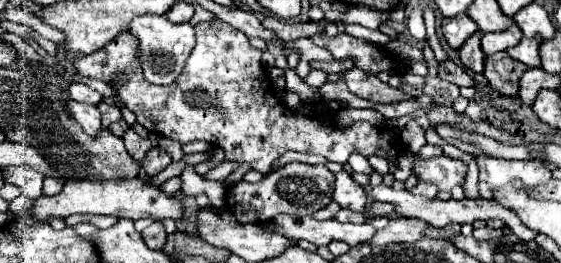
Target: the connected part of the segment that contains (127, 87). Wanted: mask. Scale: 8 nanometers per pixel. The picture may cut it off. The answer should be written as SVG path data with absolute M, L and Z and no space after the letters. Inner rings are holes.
M212 19L196 25L196 45L186 61L186 67L172 85L152 85L142 75L138 63L138 39L128 31L114 37L100 51L78 57L74 61L78 73L94 77L112 87L116 97L136 115L138 123L152 133L170 137L178 143L208 141L226 151L226 159L248 163L260 173L268 173L270 165L286 151L302 151L322 155L328 161L346 163L352 153L370 157L376 149L386 151L386 159L394 161L400 153L400 141L388 133L378 131L370 123L354 123L350 127L322 125L326 105L316 103L310 107L312 115L296 115L274 95L274 89L260 65L260 51L254 49L246 35ZM125 74L120 83L112 83L111 77Z

